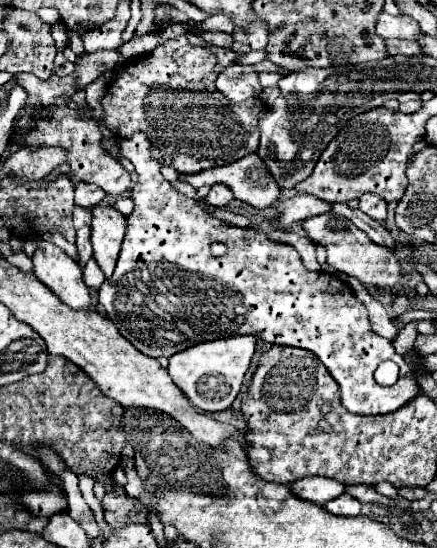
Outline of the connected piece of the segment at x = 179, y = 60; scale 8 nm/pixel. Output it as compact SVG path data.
M183 34L181 38L157 46L151 54L127 60L123 66L117 68L115 80L101 100L105 112L103 124L115 136L129 138L129 134L145 130L145 134L149 134L149 142L153 142L153 158L157 158L161 166L171 166L181 174L195 174L213 166L225 166L243 158L245 154L255 152L259 146L257 120L265 112L261 102L233 104L215 88L217 74L221 74L221 70L225 70L229 64L235 64L241 58L241 54L237 54L231 48L225 50L219 46L205 46L199 42L199 34Z

